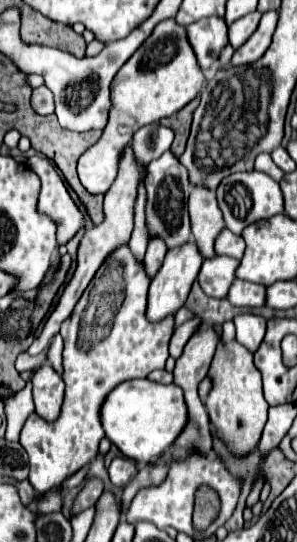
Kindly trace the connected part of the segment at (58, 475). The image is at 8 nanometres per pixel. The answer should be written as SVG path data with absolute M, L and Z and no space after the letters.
M120 247L98 269L98 277L84 291L82 299L74 307L74 313L62 323L60 335L64 339L62 365L66 383L62 415L58 421L46 423L32 413L20 433L20 443L30 455L28 479L38 493L60 485L68 475L71 476L61 484L64 492L84 481L86 471L80 467L88 465L98 453L98 443L104 437L100 409L114 387L134 377L146 377L150 371L152 373L148 379L156 383L174 381L174 375L164 369L168 359L168 341L174 331L174 319L170 317L156 325L146 321L144 313L148 285L150 279L144 273L144 265L136 263L128 247Z

